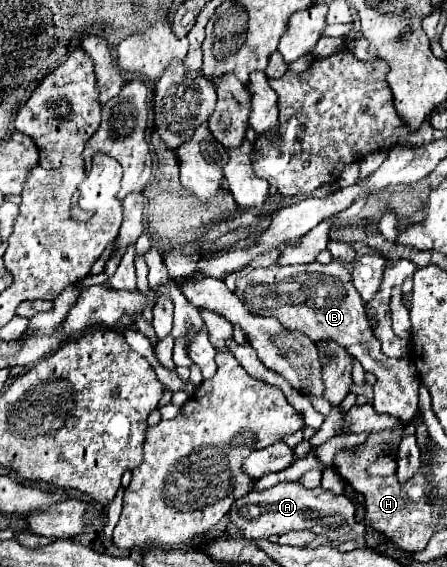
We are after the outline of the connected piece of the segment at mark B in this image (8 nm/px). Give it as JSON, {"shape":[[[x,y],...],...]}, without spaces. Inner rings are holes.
{"shape":[[[340,261],[328,265],[308,263],[308,265],[272,265],[266,269],[254,269],[246,277],[238,279],[234,291],[244,307],[260,317],[276,317],[286,329],[300,329],[312,341],[334,339],[338,345],[346,347],[362,367],[376,375],[374,401],[376,411],[384,415],[400,417],[410,421],[418,411],[418,387],[420,375],[412,367],[412,359],[390,359],[380,351],[380,343],[372,335],[370,323],[366,319],[362,297],[352,285],[352,275]]]}

